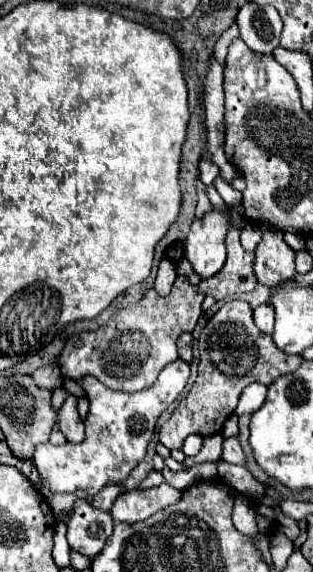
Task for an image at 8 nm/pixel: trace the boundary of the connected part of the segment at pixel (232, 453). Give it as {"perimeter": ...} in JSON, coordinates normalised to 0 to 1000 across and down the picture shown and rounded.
{"perimeter":[[[722,766],[716,769],[716,787],[709,787],[709,801],[735,811],[760,811],[760,815],[786,815],[786,794],[760,773],[760,766]]]}

